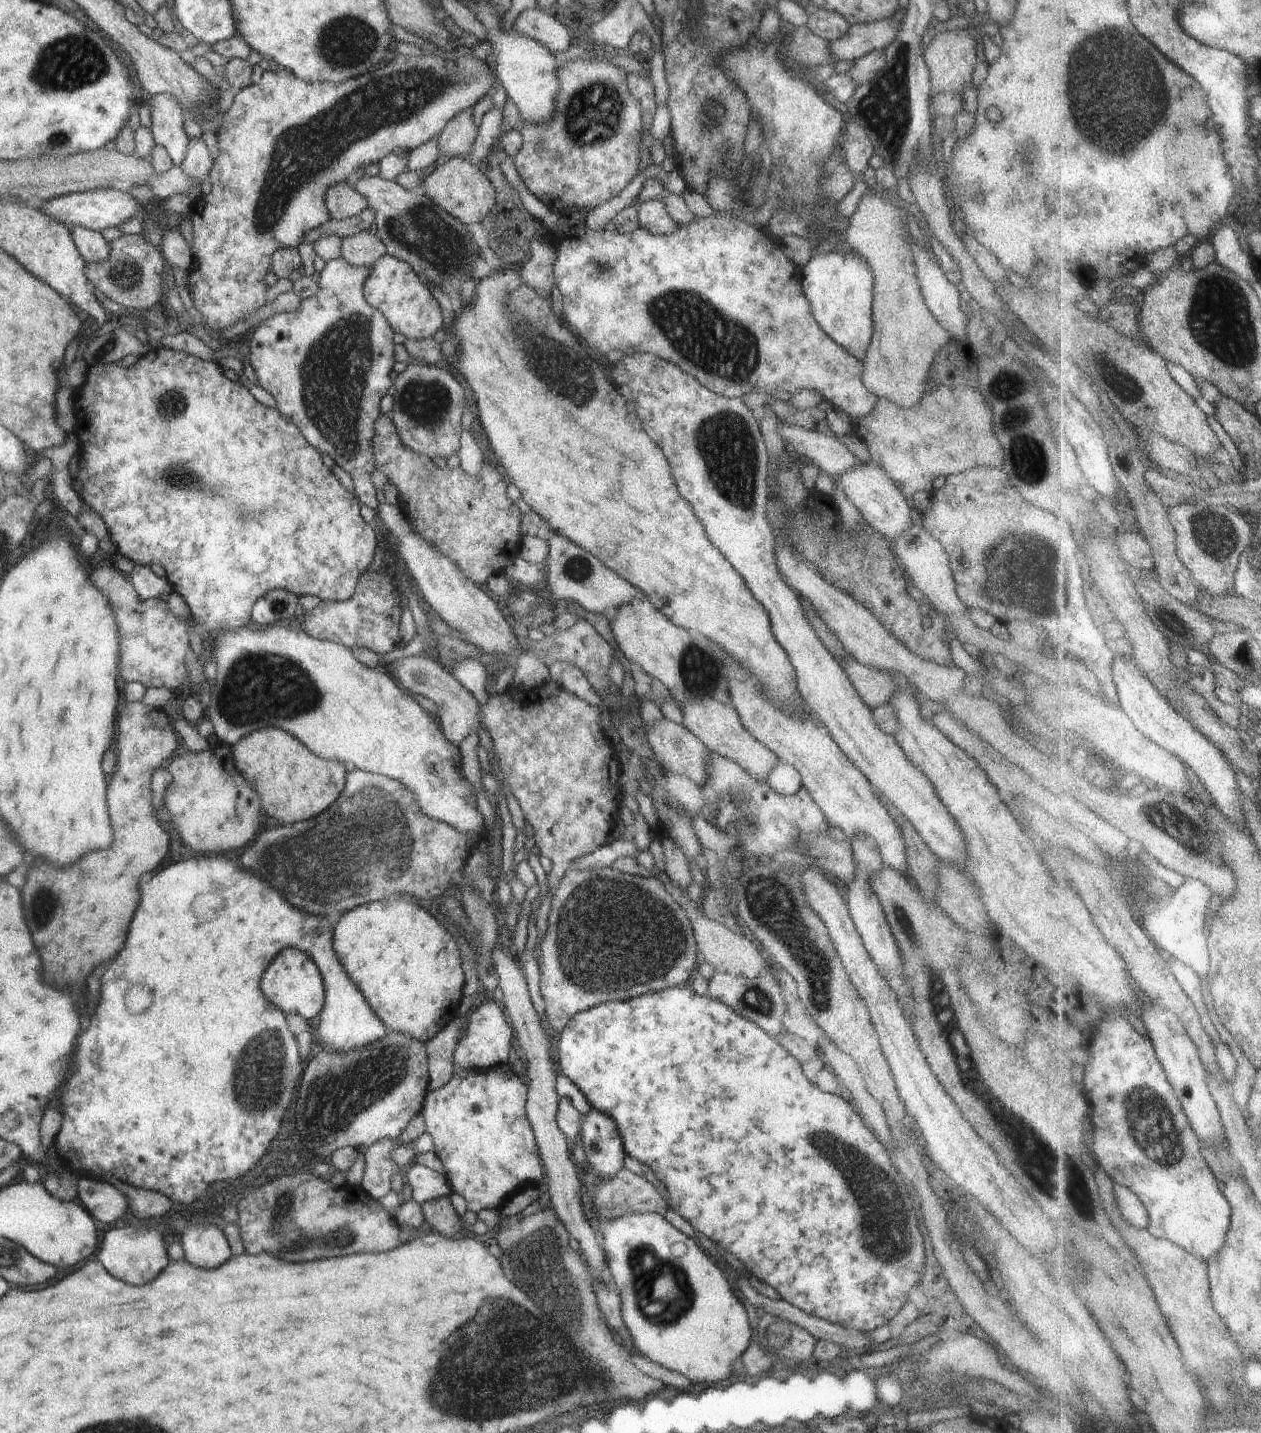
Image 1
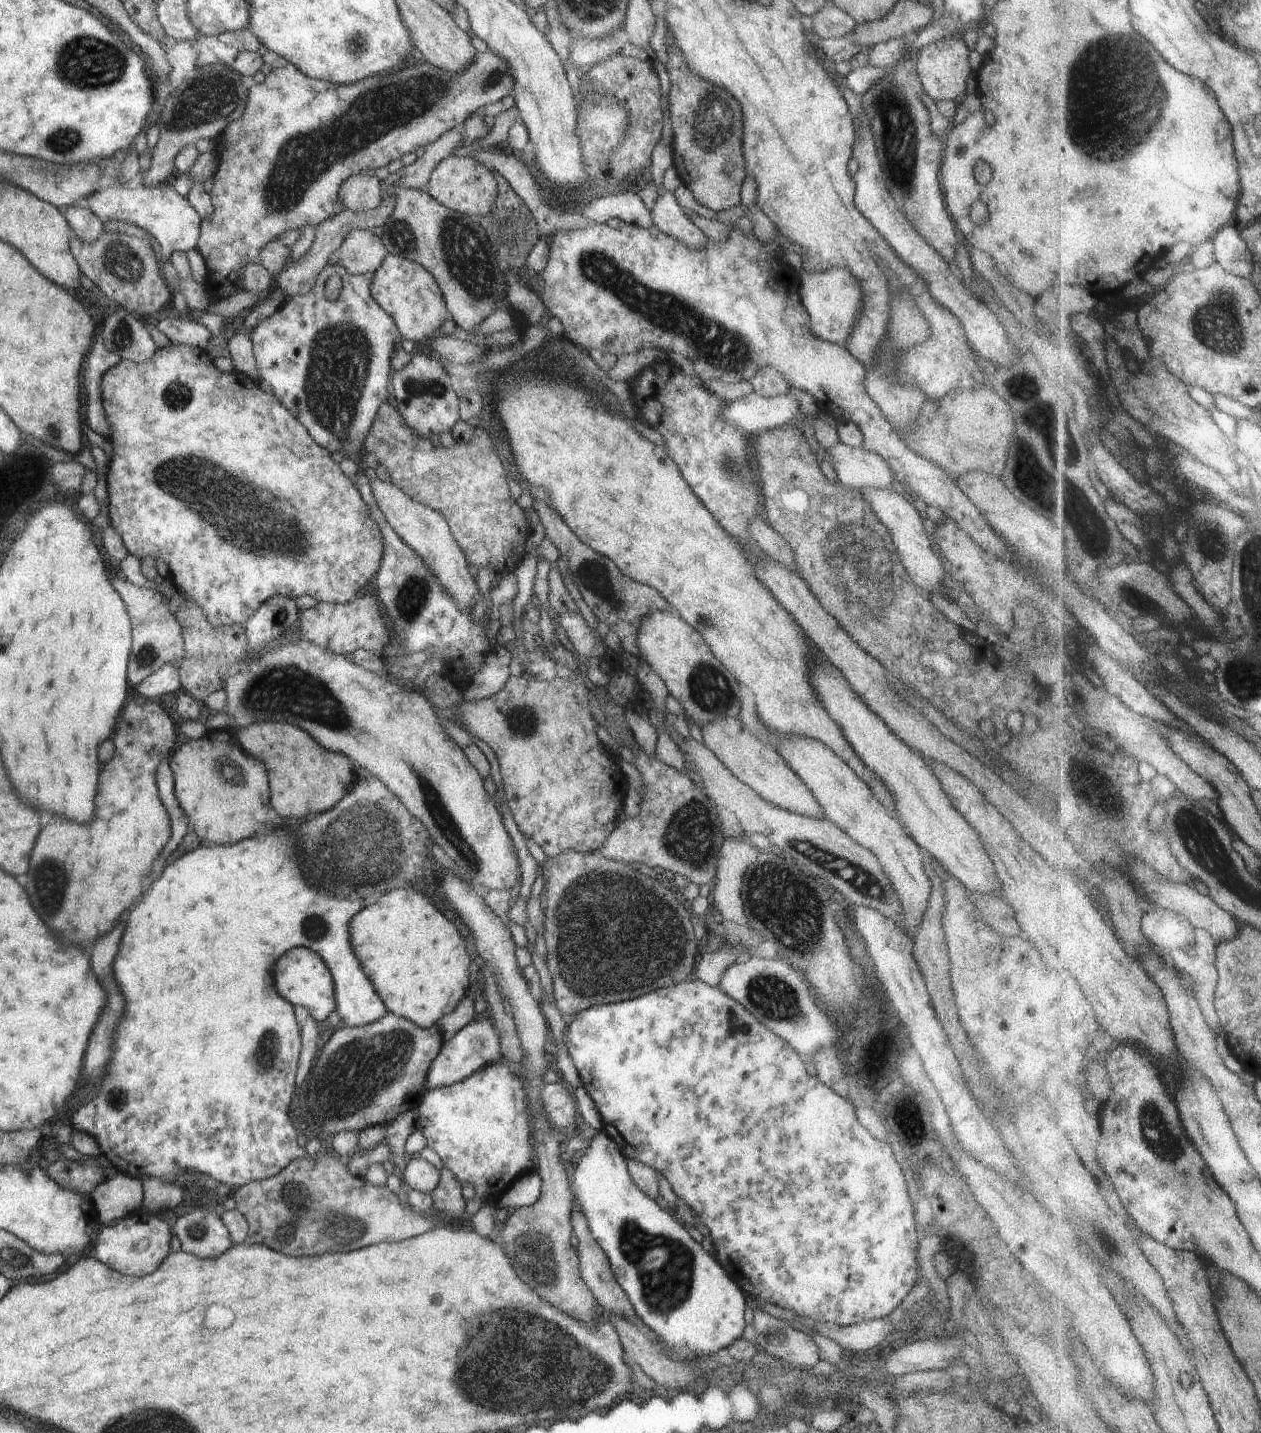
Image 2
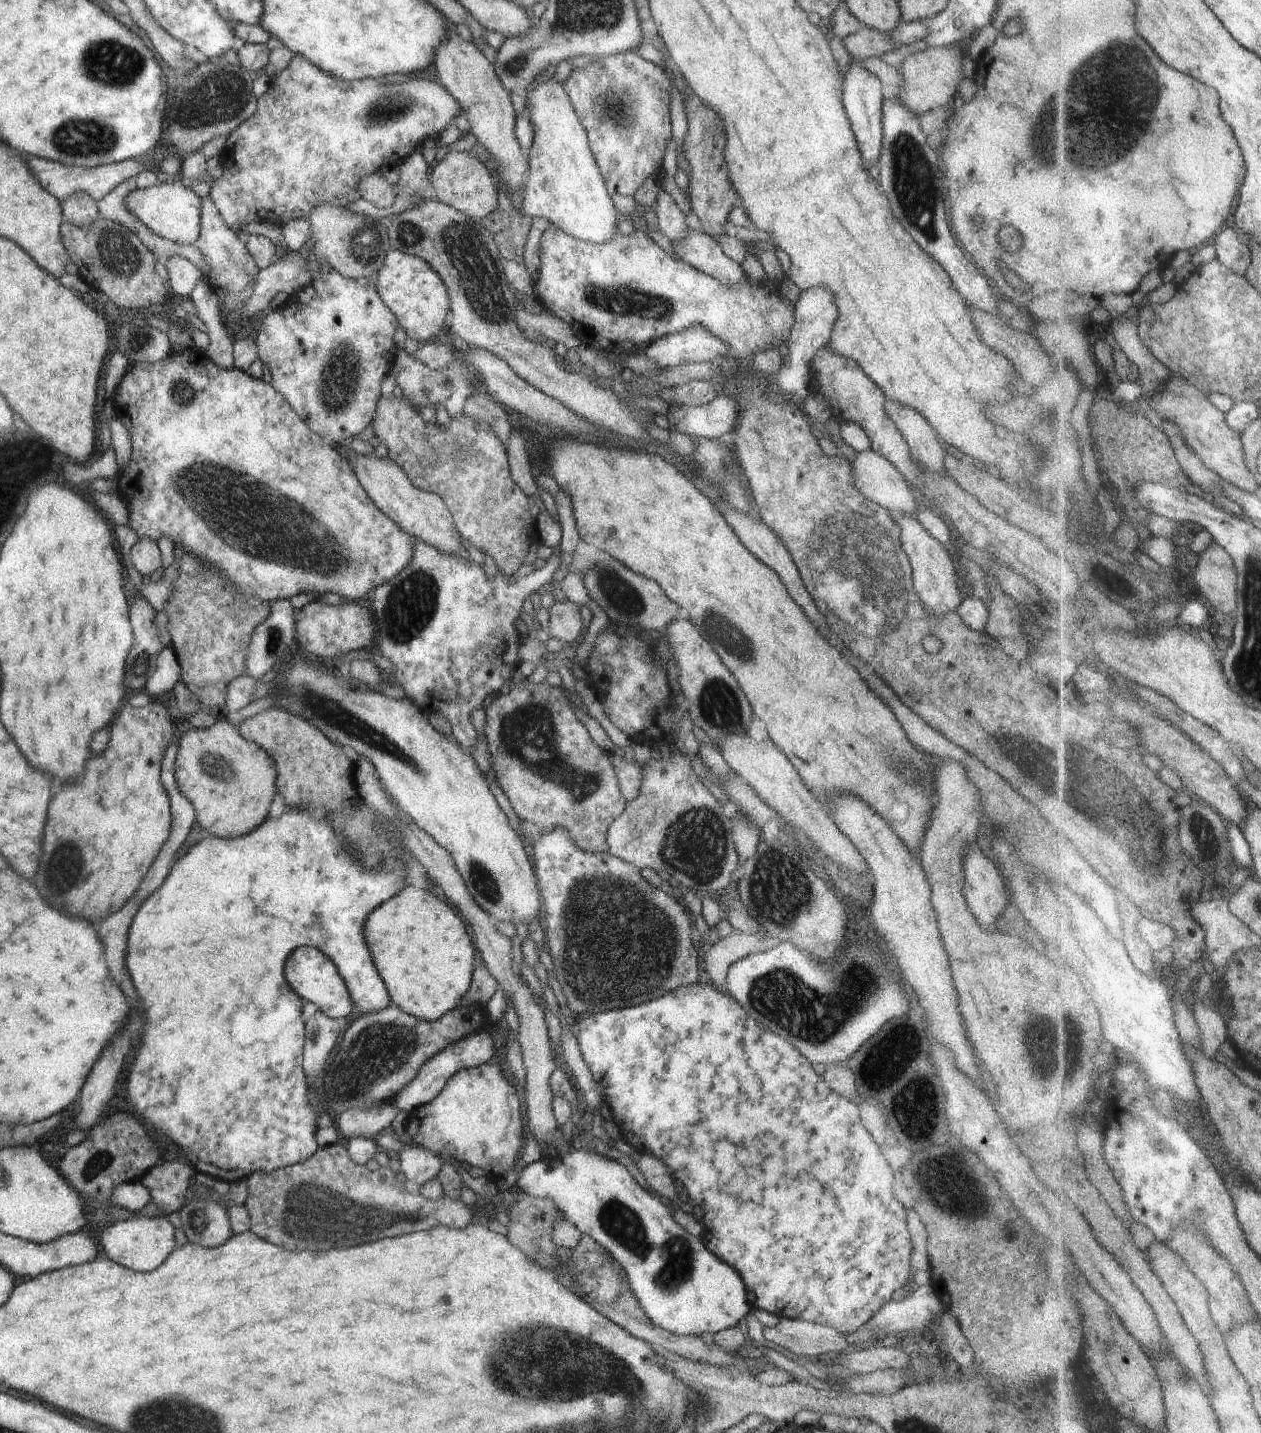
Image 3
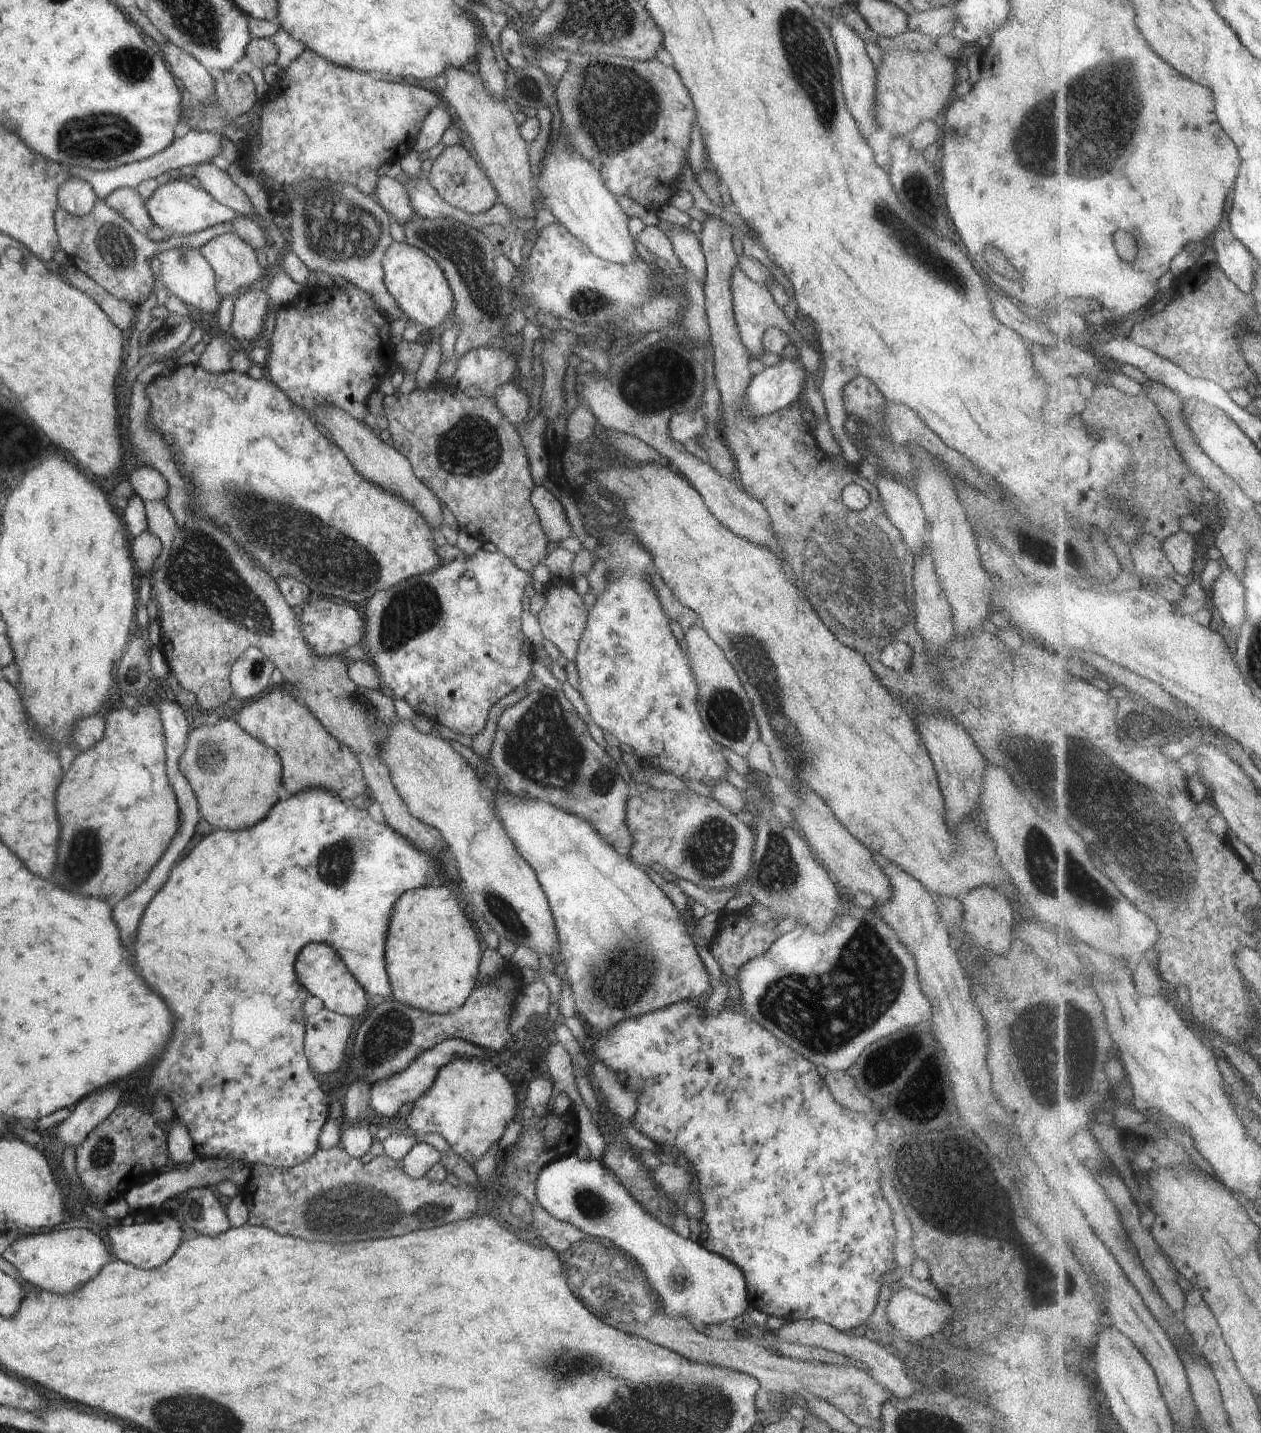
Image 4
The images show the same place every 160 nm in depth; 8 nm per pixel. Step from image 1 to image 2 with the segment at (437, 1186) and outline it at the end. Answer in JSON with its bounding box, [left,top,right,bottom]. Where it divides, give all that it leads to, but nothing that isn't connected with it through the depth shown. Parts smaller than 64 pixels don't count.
[399,1155,441,1193]

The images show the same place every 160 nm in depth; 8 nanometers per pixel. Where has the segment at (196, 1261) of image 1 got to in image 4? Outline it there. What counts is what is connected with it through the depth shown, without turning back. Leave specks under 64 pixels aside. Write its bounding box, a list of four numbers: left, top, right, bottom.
[178,1187,231,1237]

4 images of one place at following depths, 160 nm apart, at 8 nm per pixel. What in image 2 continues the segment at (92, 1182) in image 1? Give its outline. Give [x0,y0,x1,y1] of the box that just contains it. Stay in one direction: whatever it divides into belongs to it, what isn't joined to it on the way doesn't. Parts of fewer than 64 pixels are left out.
[90,1172,143,1225]

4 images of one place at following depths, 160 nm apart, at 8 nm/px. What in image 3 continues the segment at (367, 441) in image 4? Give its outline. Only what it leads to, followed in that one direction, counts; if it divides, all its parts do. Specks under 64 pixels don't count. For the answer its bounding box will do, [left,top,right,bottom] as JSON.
[351,454,462,554]

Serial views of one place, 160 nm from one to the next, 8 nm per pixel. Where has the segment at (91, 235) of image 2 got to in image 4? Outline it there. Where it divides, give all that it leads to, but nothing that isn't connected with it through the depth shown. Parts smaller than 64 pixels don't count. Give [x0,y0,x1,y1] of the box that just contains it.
[57,178,98,217]

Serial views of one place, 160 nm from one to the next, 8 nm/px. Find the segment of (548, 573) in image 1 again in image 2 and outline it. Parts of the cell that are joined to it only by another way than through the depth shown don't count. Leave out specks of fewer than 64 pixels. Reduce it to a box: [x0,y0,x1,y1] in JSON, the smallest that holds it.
[533,497,670,626]

